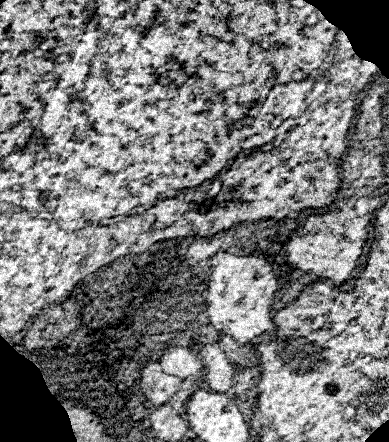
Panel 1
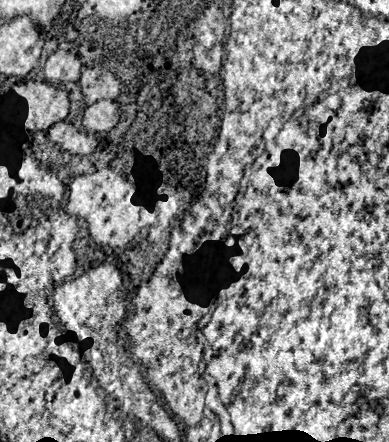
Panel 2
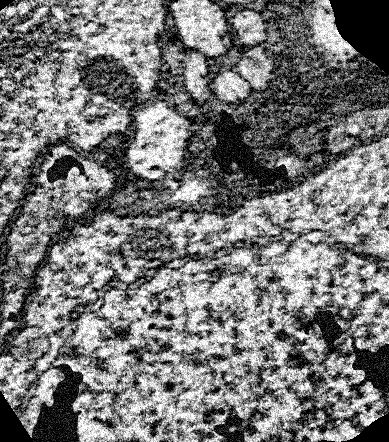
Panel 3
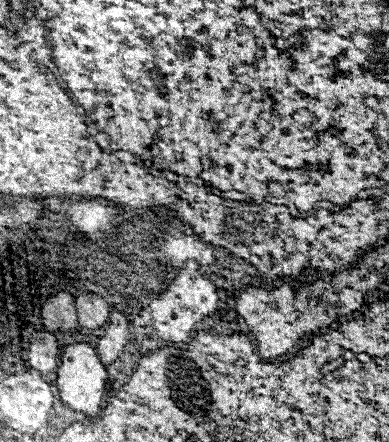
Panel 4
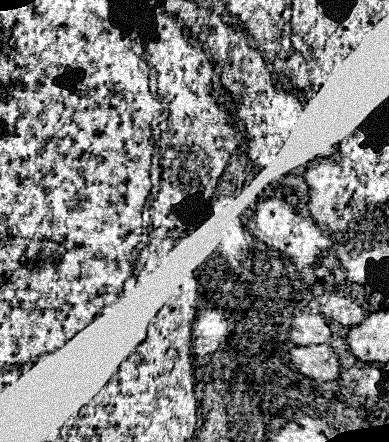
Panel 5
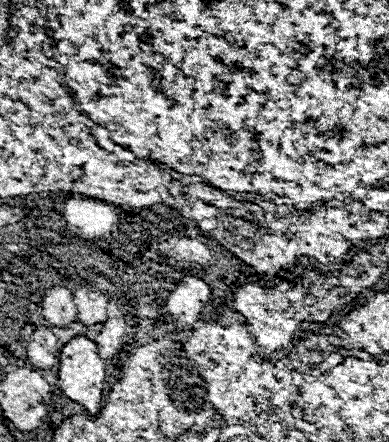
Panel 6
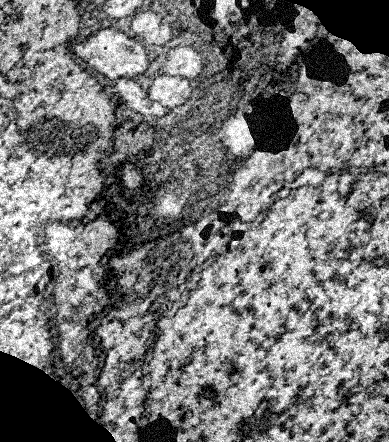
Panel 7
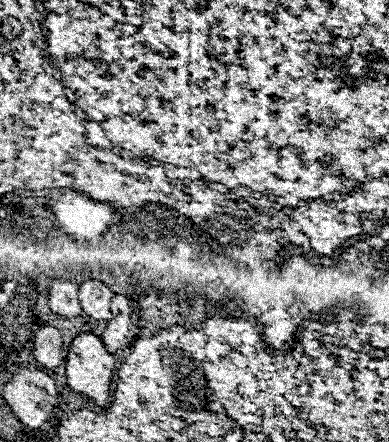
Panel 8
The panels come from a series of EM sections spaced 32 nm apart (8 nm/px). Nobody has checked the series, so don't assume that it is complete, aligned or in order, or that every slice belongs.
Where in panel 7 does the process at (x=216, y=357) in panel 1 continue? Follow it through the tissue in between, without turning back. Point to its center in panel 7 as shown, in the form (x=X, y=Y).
(x=128, y=90)

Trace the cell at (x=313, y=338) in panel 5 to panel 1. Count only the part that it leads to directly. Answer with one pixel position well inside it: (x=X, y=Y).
(x=182, y=362)

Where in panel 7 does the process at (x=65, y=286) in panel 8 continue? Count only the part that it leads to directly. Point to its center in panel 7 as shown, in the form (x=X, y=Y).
(x=185, y=62)

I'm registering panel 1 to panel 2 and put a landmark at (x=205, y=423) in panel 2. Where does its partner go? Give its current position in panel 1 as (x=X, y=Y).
(x=339, y=80)

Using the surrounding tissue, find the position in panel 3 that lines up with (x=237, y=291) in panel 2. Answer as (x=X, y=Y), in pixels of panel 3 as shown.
(x=160, y=296)

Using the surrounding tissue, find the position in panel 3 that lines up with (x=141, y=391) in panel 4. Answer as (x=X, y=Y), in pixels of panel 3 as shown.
(x=146, y=49)

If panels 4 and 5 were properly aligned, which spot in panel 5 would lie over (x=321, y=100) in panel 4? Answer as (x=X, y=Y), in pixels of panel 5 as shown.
(x=44, y=95)

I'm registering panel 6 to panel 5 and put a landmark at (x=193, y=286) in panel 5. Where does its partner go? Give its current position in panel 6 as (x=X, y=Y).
(x=141, y=204)

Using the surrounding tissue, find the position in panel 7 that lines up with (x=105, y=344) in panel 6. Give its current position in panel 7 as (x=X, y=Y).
(x=125, y=86)

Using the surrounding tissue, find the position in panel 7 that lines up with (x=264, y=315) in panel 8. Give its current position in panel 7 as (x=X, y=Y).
(x=82, y=234)

